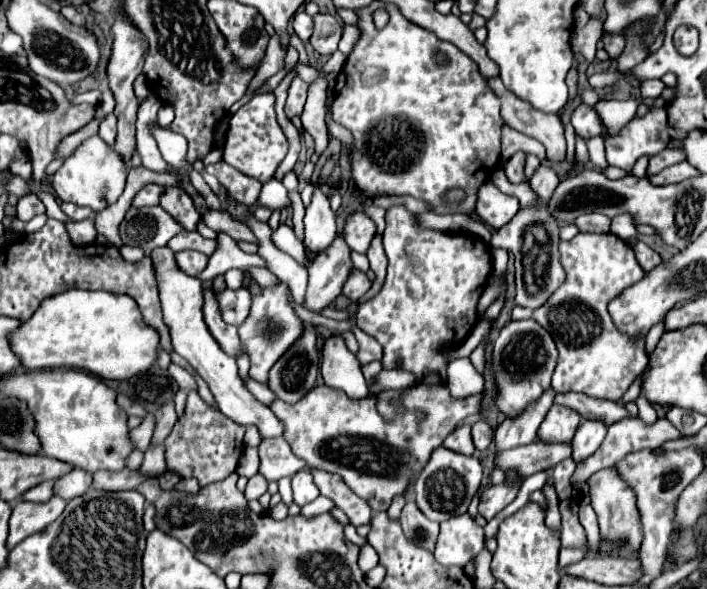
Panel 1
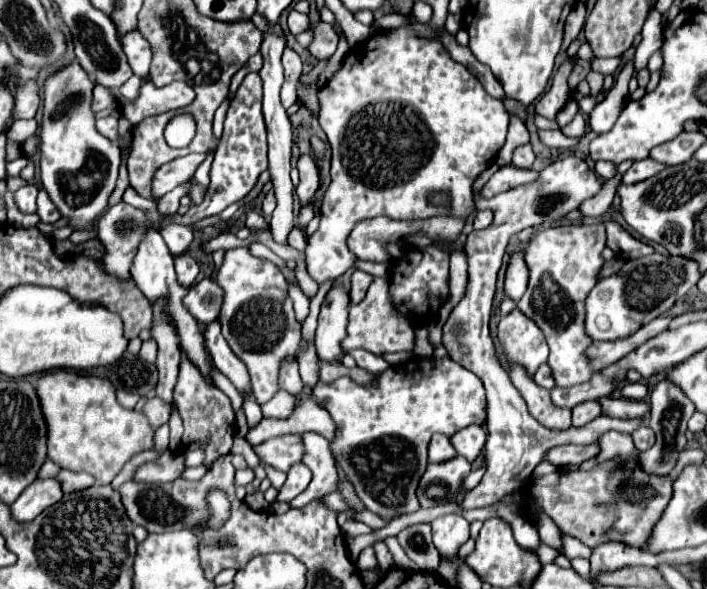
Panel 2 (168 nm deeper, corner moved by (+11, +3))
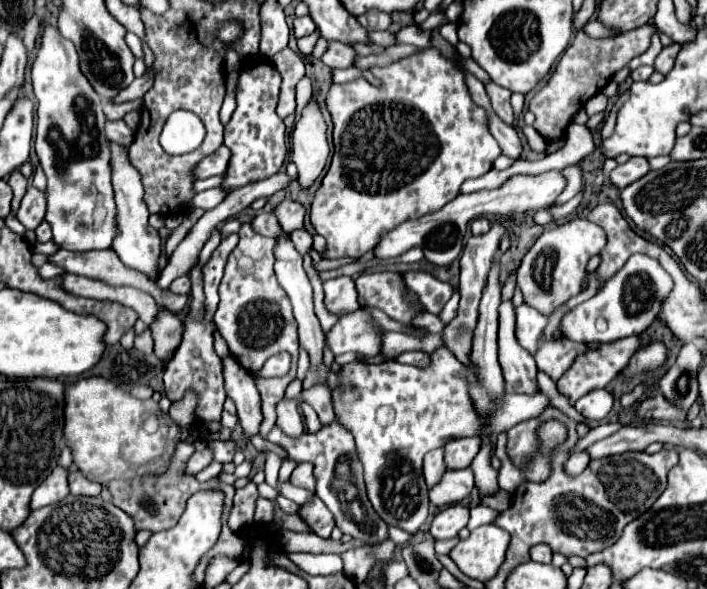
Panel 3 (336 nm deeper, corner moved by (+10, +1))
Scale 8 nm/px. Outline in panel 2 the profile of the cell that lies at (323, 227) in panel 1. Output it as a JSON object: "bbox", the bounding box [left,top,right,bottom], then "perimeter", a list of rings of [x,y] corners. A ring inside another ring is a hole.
{"bbox":[296,153,318,207],"perimeter":[[[312,153],[300,155],[298,171],[300,171],[300,185],[296,187],[296,197],[300,201],[300,207],[306,207],[318,189],[318,165]]]}

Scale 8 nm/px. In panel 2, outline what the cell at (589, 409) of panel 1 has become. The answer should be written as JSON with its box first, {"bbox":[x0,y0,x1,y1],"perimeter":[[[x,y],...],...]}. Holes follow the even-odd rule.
{"bbox":[596,397,648,419],"perimeter":[[[600,397],[596,399],[602,407],[604,415],[610,417],[618,417],[618,419],[634,419],[640,415],[648,415],[648,401],[632,401],[626,397]]]}

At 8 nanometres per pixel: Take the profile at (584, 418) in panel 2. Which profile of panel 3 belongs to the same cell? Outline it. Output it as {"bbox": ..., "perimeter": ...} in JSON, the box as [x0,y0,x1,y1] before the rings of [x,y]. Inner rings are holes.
{"bbox":[575,389,613,421],"perimeter":[[[593,389],[585,397],[581,397],[575,405],[575,409],[587,419],[587,421],[601,421],[609,415],[613,407],[613,393],[607,389]]]}

